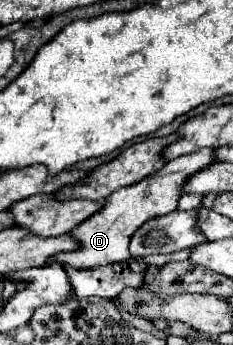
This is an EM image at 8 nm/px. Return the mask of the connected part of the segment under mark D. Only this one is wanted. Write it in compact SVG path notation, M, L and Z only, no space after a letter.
M200 149L200 151L194 151L190 155L182 155L178 159L168 161L160 171L148 175L146 179L142 179L142 181L138 181L130 187L118 189L116 193L112 193L104 201L102 209L98 209L92 217L88 217L86 221L82 221L78 227L74 227L70 231L70 235L78 241L78 249L54 255L46 261L46 265L60 263L60 265L72 265L76 269L90 269L90 267L110 265L110 263L132 261L134 257L128 251L128 243L130 243L132 233L142 223L146 223L148 219L174 211L176 205L178 205L178 199L180 199L182 183L192 173L208 167L212 163L212 155L214 155L214 151L210 151L210 149Z

